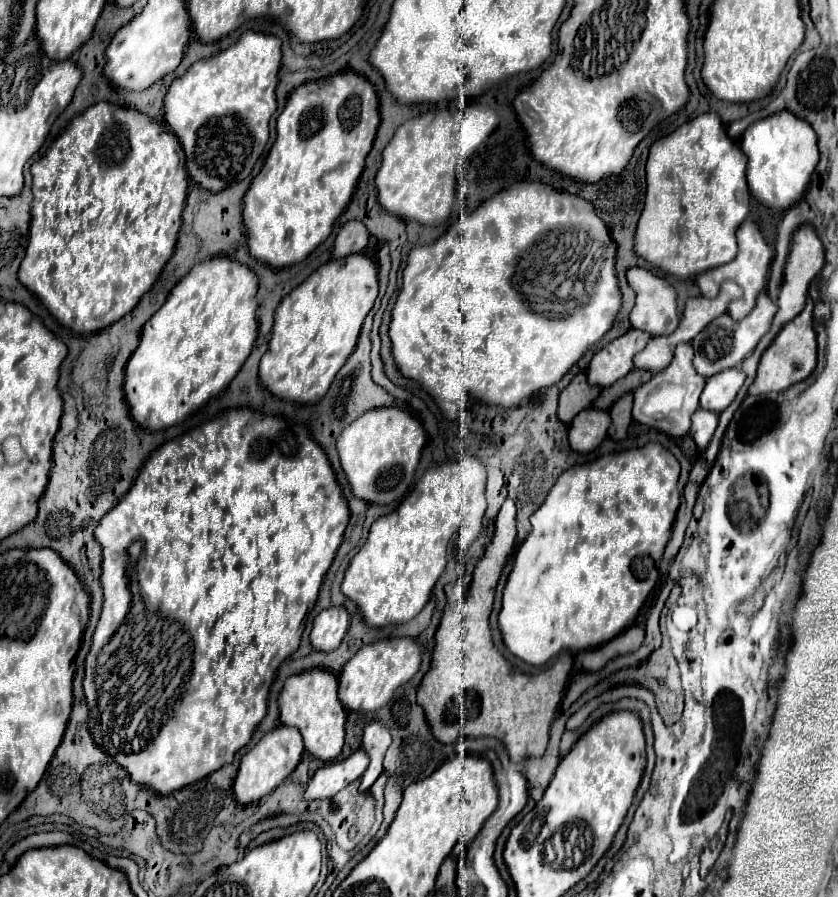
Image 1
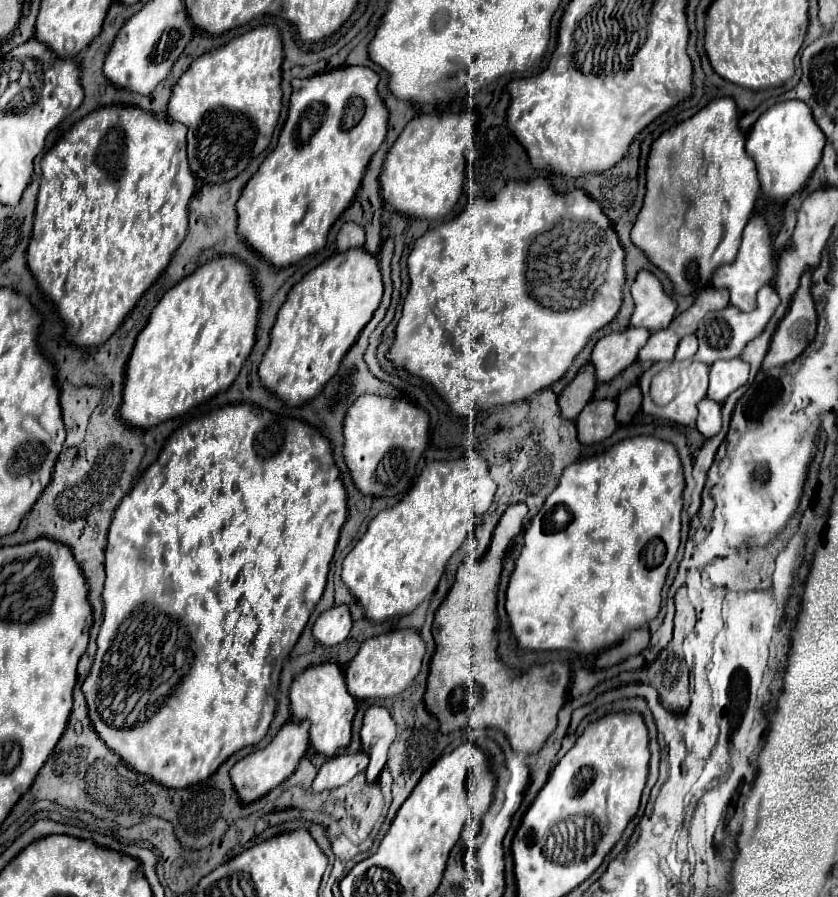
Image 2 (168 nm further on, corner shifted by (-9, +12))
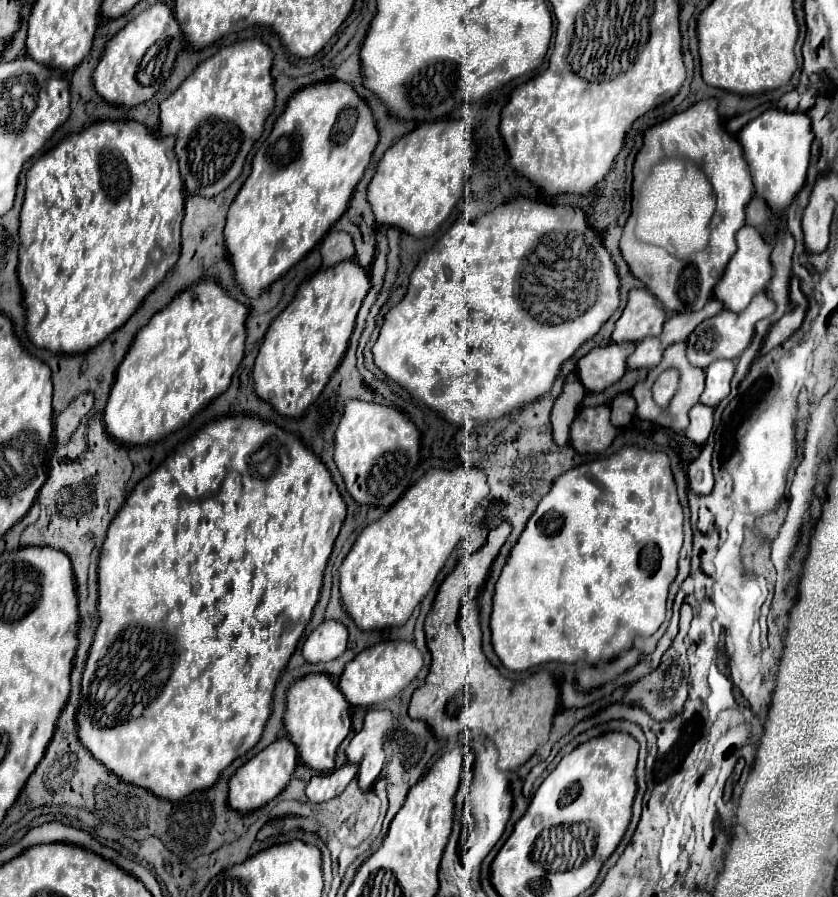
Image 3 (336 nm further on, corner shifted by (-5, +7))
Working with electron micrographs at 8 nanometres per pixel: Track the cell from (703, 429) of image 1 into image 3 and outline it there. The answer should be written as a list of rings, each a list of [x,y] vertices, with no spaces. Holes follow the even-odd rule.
[[[697,403],[691,407],[689,419],[691,419],[691,425],[687,427],[687,437],[693,443],[703,445],[709,439],[711,429],[713,429],[713,409],[703,403]]]

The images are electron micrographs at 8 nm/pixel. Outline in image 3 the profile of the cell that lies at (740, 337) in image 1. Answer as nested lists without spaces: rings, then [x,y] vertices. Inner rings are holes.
[[[765,293],[755,295],[755,299],[749,303],[749,307],[743,313],[735,313],[729,309],[723,309],[719,315],[705,319],[689,337],[687,341],[687,359],[691,365],[695,367],[709,367],[713,361],[717,359],[737,359],[747,345],[753,339],[755,333],[755,323],[769,317],[775,311],[775,303],[771,303],[771,299]]]

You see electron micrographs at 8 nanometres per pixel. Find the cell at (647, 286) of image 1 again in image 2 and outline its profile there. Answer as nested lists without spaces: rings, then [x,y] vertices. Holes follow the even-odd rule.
[[[641,270],[639,278],[631,286],[635,300],[635,312],[629,326],[643,326],[651,332],[663,330],[671,324],[677,302],[665,292],[663,282],[649,270]]]

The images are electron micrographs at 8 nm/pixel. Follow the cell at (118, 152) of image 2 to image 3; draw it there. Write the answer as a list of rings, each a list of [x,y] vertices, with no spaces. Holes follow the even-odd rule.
[[[97,121],[85,127],[81,133],[67,137],[57,149],[43,155],[27,171],[25,201],[21,207],[19,227],[19,283],[23,287],[23,303],[27,311],[27,335],[29,339],[53,353],[77,355],[99,345],[107,335],[117,331],[143,303],[143,299],[165,279],[167,271],[177,263],[181,255],[181,221],[183,221],[183,181],[175,157],[175,137],[155,137],[147,127],[135,121]]]

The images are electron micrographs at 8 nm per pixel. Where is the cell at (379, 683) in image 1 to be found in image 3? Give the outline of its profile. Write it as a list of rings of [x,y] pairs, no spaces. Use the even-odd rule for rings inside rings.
[[[385,641],[361,651],[353,661],[345,665],[339,679],[339,689],[345,699],[355,707],[371,707],[397,697],[421,671],[423,657],[415,643],[409,641]]]

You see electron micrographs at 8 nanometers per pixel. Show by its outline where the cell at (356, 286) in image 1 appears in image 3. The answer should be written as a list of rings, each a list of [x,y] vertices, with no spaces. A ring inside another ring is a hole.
[[[353,259],[323,269],[301,283],[295,299],[279,313],[263,337],[253,369],[257,397],[267,401],[279,415],[301,417],[339,367],[353,333],[357,311],[369,289],[371,281],[365,269]]]

